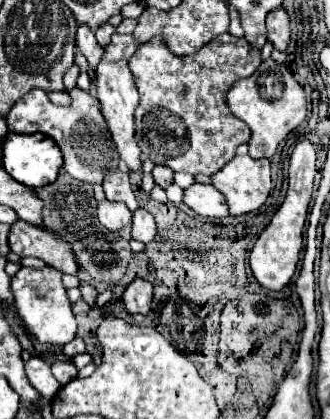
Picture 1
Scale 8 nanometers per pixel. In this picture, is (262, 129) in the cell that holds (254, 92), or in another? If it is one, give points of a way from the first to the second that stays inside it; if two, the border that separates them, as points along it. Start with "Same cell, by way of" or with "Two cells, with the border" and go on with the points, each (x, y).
Same cell, by way of (259, 128)

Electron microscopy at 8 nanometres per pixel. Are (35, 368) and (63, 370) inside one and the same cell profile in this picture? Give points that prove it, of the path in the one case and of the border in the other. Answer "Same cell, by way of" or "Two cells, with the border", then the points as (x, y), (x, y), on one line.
Two cells, with the border (51, 366), (55, 379), (57, 379), (57, 381), (59, 381), (59, 383), (62, 386)

